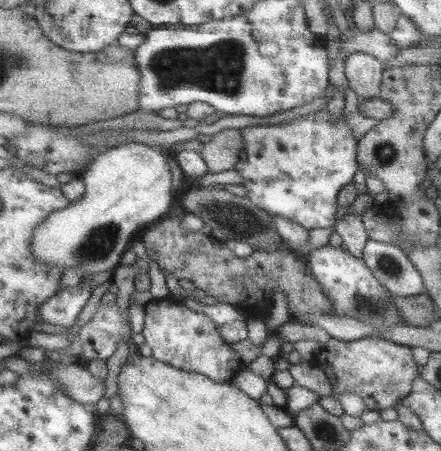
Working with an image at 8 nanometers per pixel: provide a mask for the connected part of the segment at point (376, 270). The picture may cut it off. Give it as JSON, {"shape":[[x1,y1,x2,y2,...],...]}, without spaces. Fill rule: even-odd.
{"shape":[[368,239,360,259,390,294,407,297,423,293,419,272,399,246]]}

